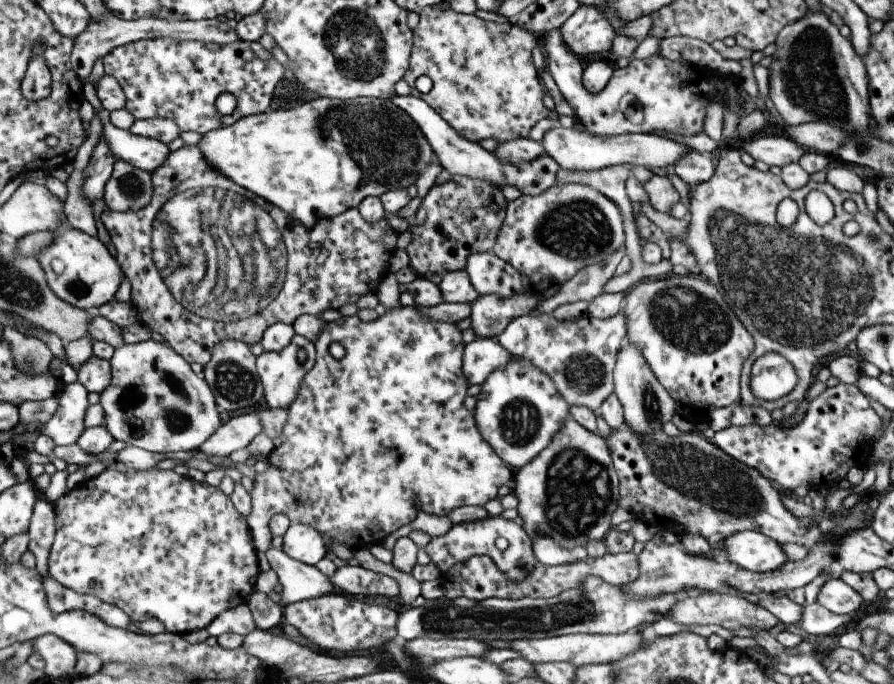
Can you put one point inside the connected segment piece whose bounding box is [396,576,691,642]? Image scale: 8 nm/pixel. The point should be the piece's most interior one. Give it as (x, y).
(596, 607)

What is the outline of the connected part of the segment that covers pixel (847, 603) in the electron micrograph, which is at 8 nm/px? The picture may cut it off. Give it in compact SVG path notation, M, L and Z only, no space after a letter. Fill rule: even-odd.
M840 578L826 581L818 591L816 602L837 615L854 615L864 599Z

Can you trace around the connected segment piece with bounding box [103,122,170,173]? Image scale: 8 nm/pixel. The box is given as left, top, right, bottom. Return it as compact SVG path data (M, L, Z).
M111 122L104 124L103 136L115 159L124 160L150 173L162 166L170 154L168 144L164 144L162 140L134 136L130 131L112 126Z

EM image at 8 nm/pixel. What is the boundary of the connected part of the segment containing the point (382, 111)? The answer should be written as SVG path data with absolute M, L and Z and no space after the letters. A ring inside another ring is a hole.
M318 97L316 100L305 102L290 109L278 109L275 111L269 109L266 113L241 118L230 126L208 131L202 135L202 140L198 142L197 146L200 148L204 160L214 170L218 170L222 176L230 178L238 186L250 190L250 192L260 196L260 198L264 198L266 202L281 208L286 214L302 223L306 228L312 228L320 219L331 219L346 212L349 208L357 208L360 202L364 198L368 198L368 196L379 198L385 192L392 190L408 190L409 186L416 184L420 172L424 172L434 159L434 152L430 143L413 118L410 118L404 110L400 110L391 100L367 99L366 97L344 100Z

